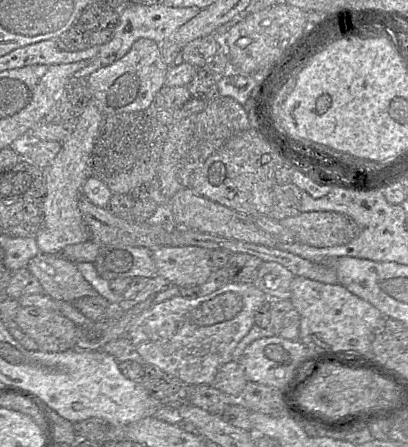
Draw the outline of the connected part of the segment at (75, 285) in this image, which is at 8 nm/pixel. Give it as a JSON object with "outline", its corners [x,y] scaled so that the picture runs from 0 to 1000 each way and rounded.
{"outline":[[[96,566],[64,597],[98,631],[105,655],[137,673],[176,678],[201,664],[240,662],[189,593],[147,570]]]}

